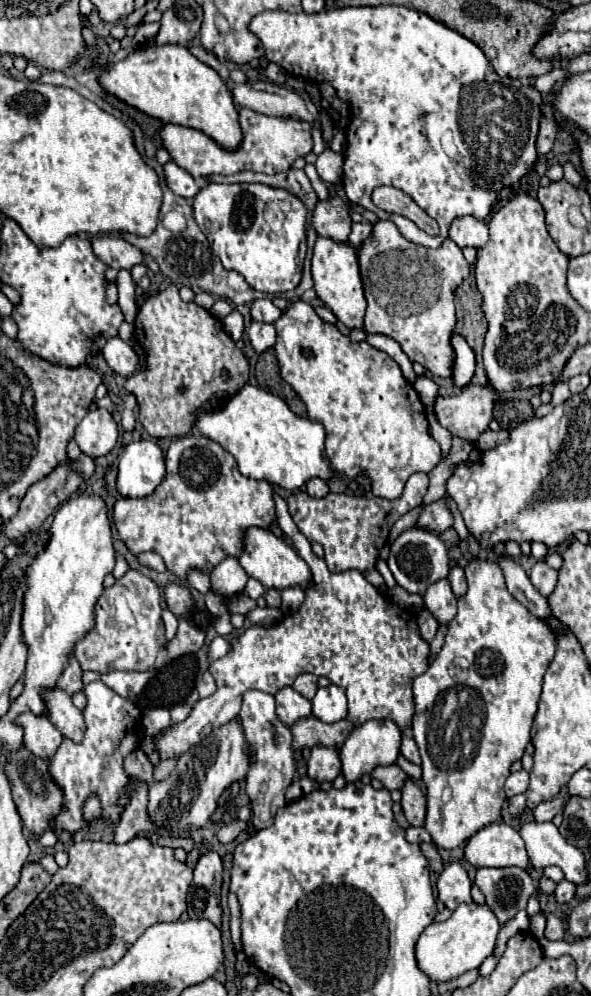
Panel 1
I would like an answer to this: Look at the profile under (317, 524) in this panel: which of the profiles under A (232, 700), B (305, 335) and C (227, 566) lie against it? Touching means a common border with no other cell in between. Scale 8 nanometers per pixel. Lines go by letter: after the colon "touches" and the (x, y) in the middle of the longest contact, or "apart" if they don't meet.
A: touches (295, 523)
B: touches (402, 490)
C: apart

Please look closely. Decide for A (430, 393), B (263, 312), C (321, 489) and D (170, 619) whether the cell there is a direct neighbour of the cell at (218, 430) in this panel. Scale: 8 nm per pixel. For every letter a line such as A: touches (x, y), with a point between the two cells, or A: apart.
A: apart
B: apart
C: touches (315, 477)
D: apart

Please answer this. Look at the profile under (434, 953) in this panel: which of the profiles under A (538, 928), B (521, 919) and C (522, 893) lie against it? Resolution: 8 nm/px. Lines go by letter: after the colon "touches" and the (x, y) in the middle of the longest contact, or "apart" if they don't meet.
A: apart
B: touches (496, 940)
C: touches (492, 913)

